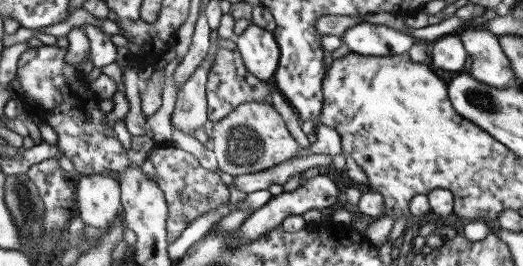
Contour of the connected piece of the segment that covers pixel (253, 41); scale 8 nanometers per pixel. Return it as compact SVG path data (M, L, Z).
M251 24L234 41L248 72L261 81L272 81L280 58L274 33Z

